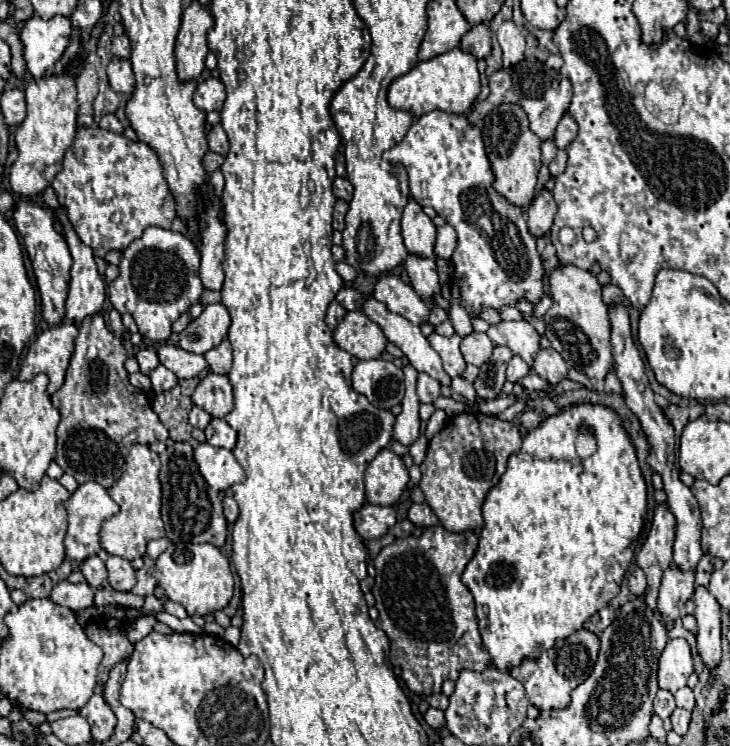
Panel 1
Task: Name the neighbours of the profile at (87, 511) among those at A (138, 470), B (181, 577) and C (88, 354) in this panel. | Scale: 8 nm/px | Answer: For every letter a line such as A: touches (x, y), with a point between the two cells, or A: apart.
A: touches (108, 517)
B: apart
C: touches (95, 481)

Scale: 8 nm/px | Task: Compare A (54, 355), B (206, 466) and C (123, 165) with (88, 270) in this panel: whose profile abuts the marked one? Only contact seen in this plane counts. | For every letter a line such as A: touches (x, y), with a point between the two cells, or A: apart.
A: touches (72, 321)
B: apart
C: touches (75, 230)

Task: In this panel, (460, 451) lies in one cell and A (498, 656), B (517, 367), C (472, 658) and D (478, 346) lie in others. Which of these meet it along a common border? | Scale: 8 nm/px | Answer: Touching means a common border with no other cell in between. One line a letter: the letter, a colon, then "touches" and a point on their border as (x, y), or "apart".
A: touches (497, 483)
B: apart
C: touches (459, 532)
D: apart

